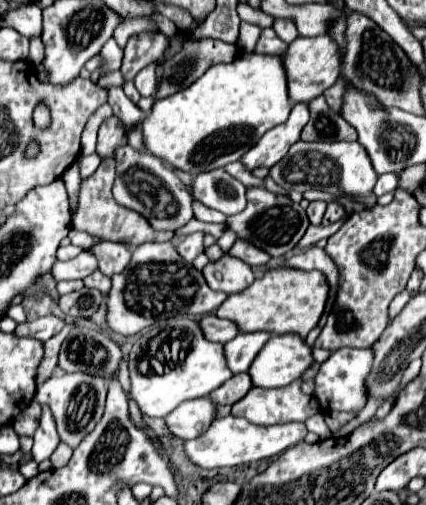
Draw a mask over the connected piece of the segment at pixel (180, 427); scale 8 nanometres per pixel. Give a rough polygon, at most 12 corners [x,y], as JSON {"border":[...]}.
{"border":[[188,400],[166,418],[168,430],[192,440],[216,418],[216,404]]}

